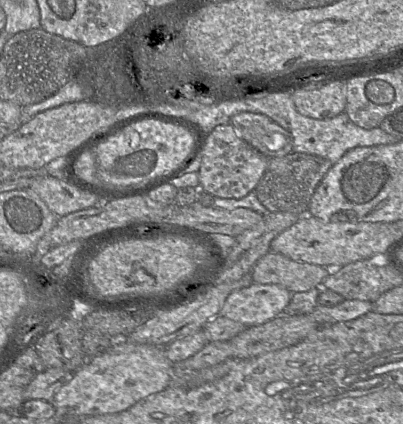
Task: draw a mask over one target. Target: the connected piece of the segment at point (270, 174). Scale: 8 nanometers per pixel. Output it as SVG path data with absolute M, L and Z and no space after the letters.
M301 152L268 158L267 170L255 188L256 195L269 212L306 215L316 188L332 165L333 163L326 158Z

